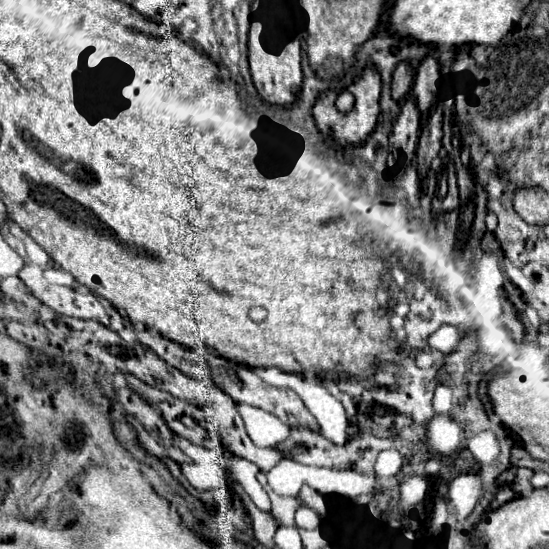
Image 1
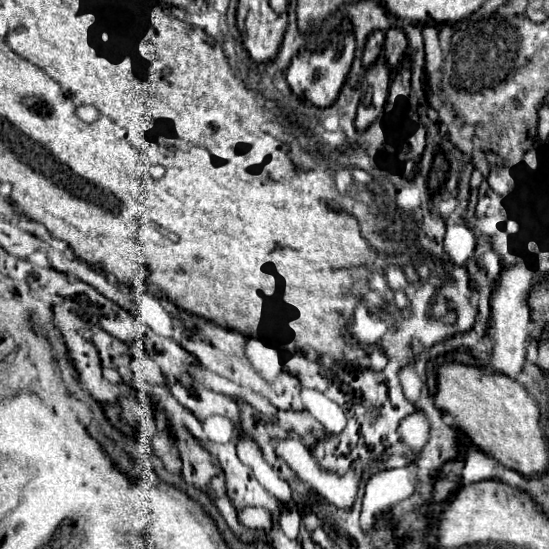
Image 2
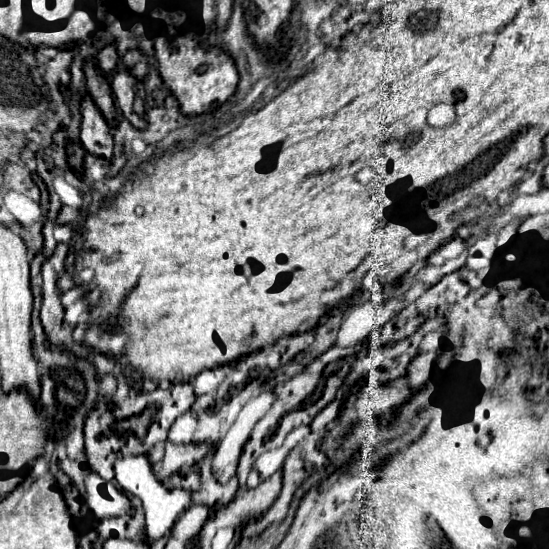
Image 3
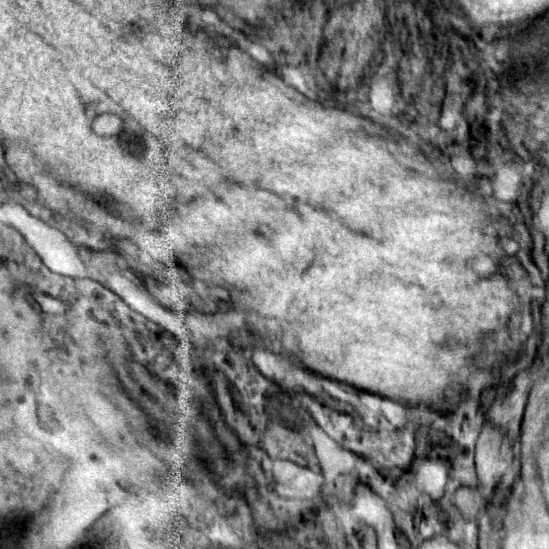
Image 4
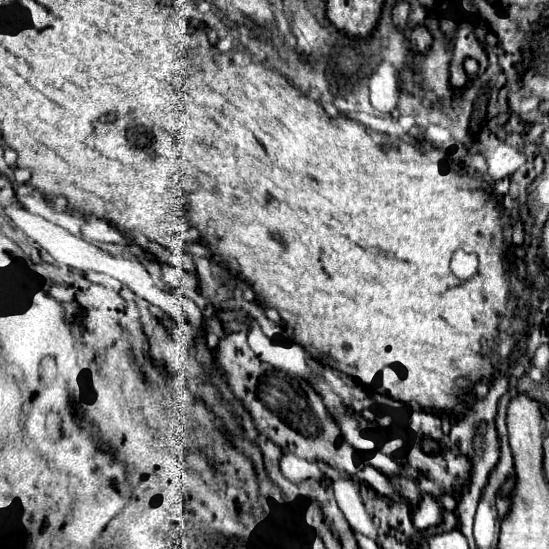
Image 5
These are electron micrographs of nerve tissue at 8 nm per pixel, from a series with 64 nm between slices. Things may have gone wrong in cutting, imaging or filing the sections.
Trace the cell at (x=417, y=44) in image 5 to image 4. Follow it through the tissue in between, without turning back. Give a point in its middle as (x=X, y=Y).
(x=414, y=61)

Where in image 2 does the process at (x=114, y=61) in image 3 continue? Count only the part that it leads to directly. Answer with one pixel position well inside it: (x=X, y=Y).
(x=395, y=43)

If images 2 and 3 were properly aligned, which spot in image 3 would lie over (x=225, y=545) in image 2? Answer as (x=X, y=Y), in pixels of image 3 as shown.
(x=287, y=548)

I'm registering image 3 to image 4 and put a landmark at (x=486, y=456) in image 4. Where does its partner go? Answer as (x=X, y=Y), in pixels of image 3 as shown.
(x=73, y=441)

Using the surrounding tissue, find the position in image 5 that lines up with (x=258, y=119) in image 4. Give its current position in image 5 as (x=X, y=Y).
(x=266, y=120)

